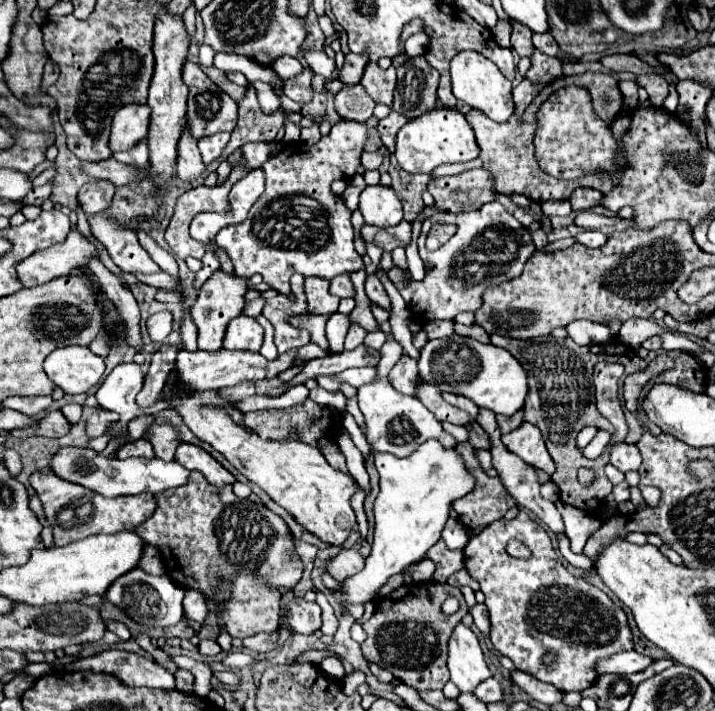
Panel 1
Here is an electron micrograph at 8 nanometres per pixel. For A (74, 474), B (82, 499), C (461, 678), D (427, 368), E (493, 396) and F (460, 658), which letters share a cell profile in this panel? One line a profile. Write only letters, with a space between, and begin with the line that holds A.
A
B
C F
D E

